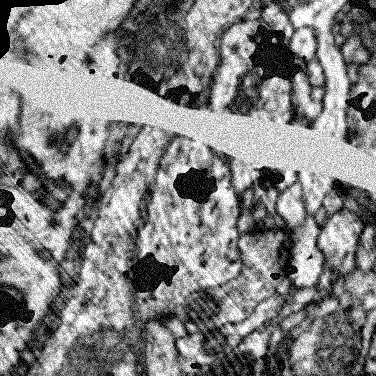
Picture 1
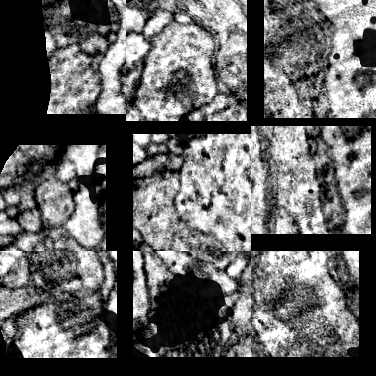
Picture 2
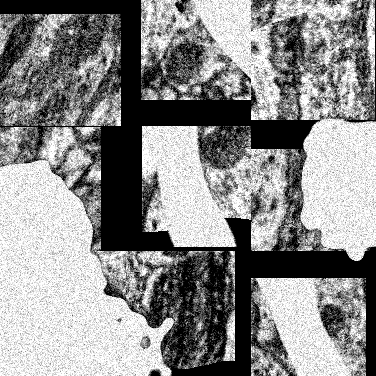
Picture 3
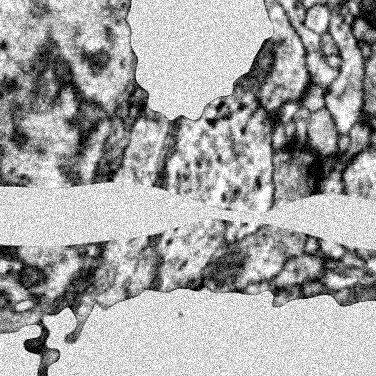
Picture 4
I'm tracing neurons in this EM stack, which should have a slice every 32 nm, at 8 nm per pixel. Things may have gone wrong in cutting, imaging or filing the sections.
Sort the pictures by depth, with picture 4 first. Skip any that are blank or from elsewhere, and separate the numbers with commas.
4, 1, 2, 3

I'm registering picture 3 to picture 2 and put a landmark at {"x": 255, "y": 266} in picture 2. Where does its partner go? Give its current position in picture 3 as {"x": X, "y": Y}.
{"x": 367, "y": 109}

